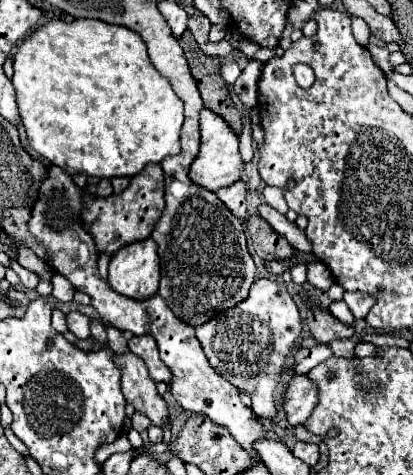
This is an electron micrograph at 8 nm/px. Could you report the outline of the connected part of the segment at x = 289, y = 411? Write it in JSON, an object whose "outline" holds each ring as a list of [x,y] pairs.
{"outline":[[[308,374],[294,376],[294,380],[288,384],[288,390],[284,394],[284,412],[288,416],[288,422],[292,426],[304,424],[316,408],[318,396],[316,396],[316,384],[308,378]]]}

